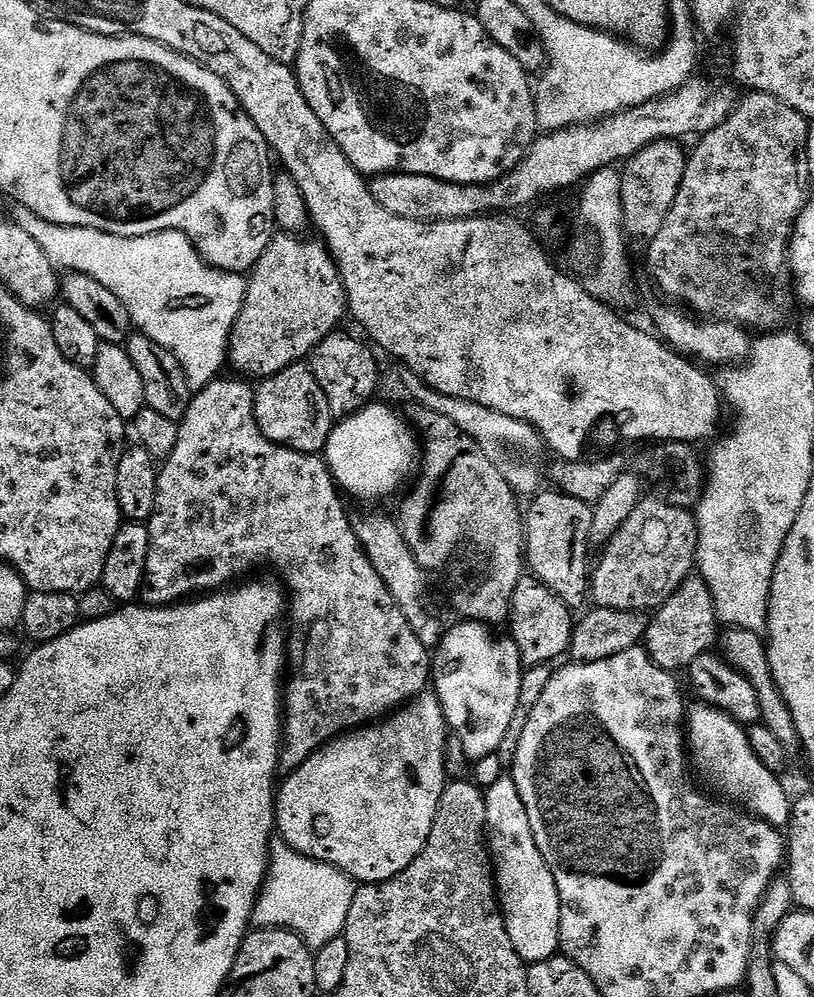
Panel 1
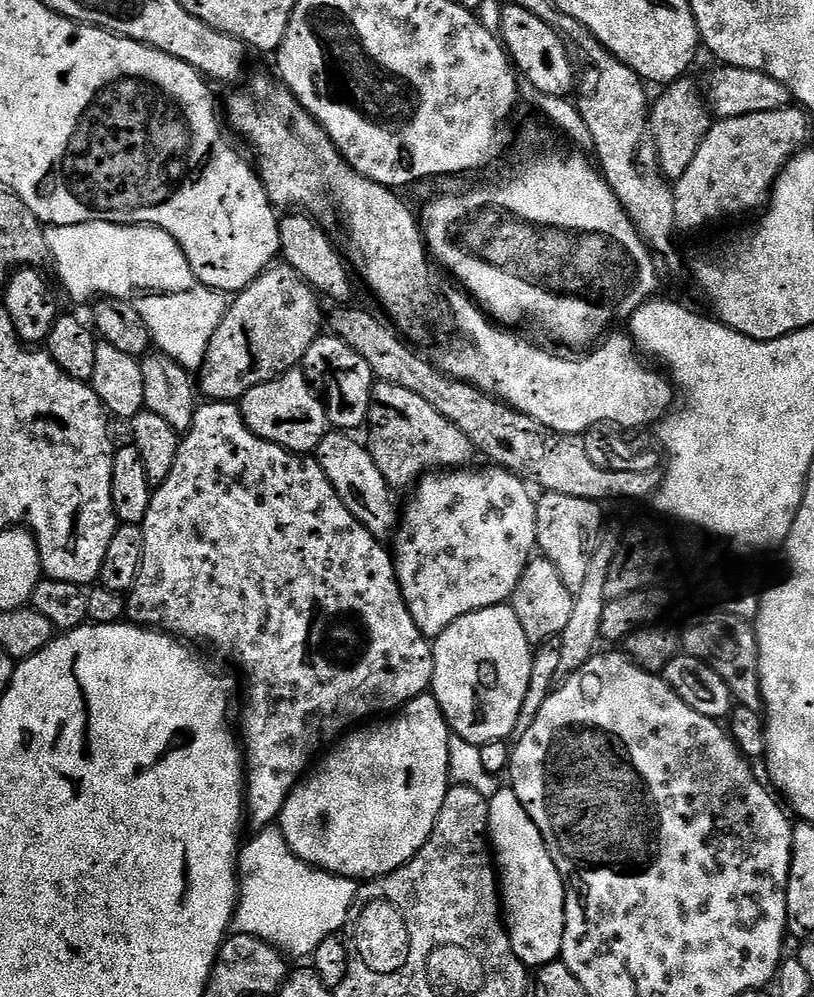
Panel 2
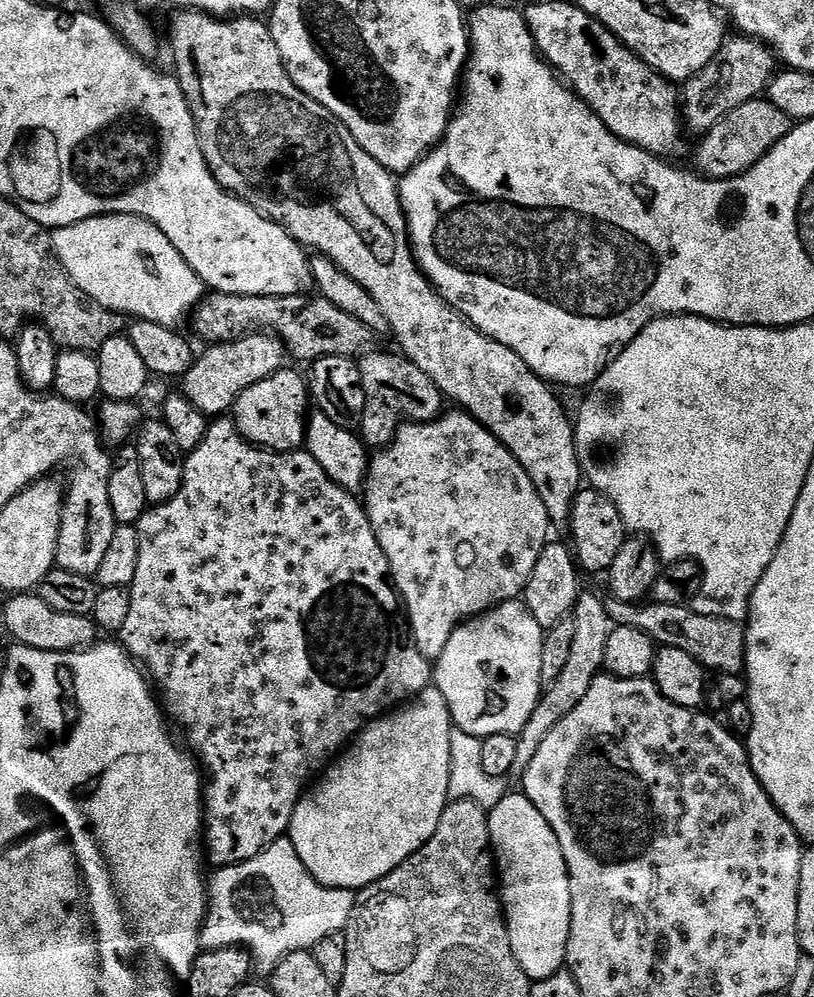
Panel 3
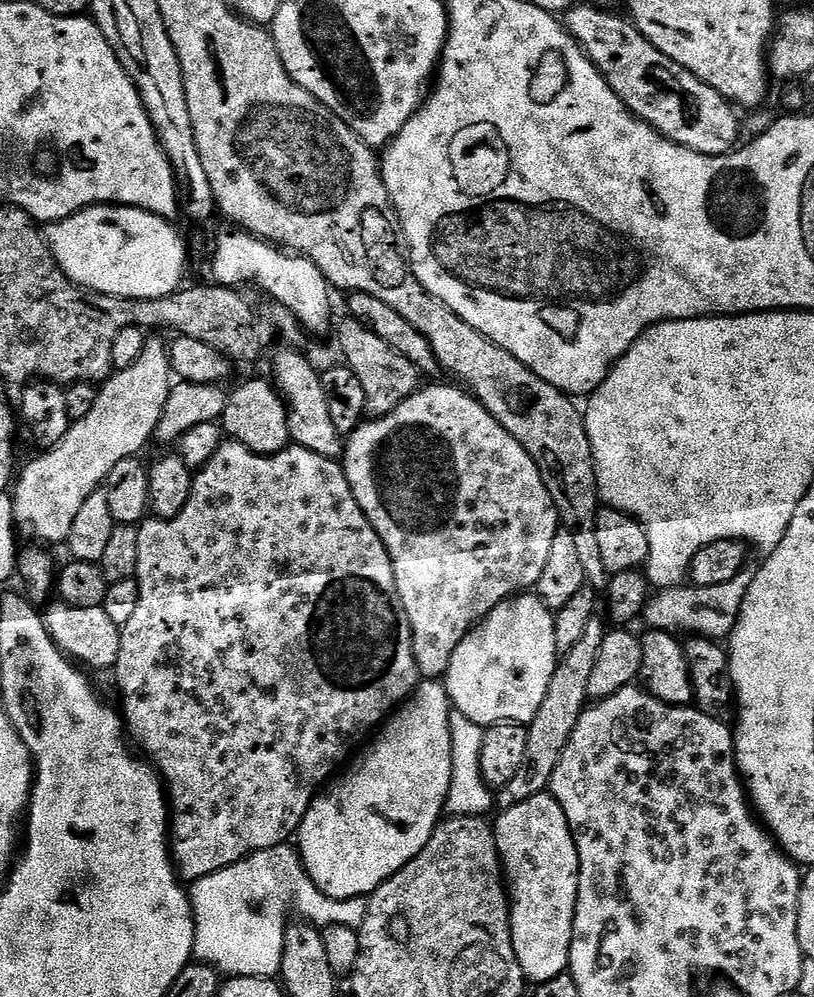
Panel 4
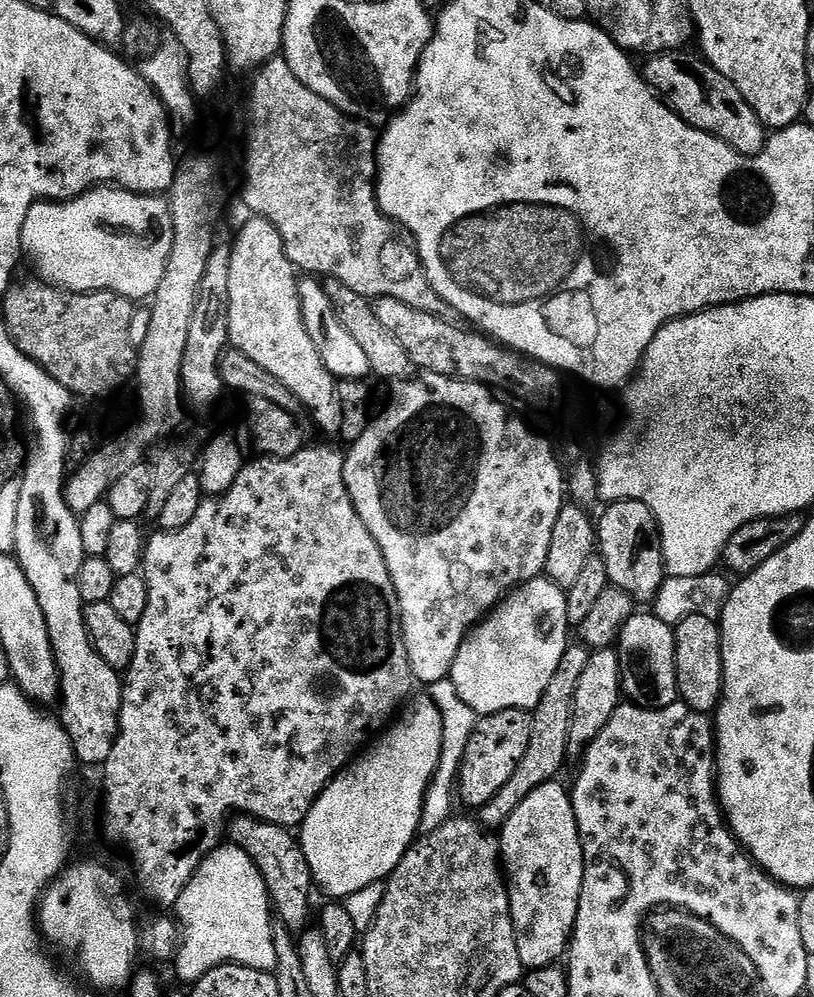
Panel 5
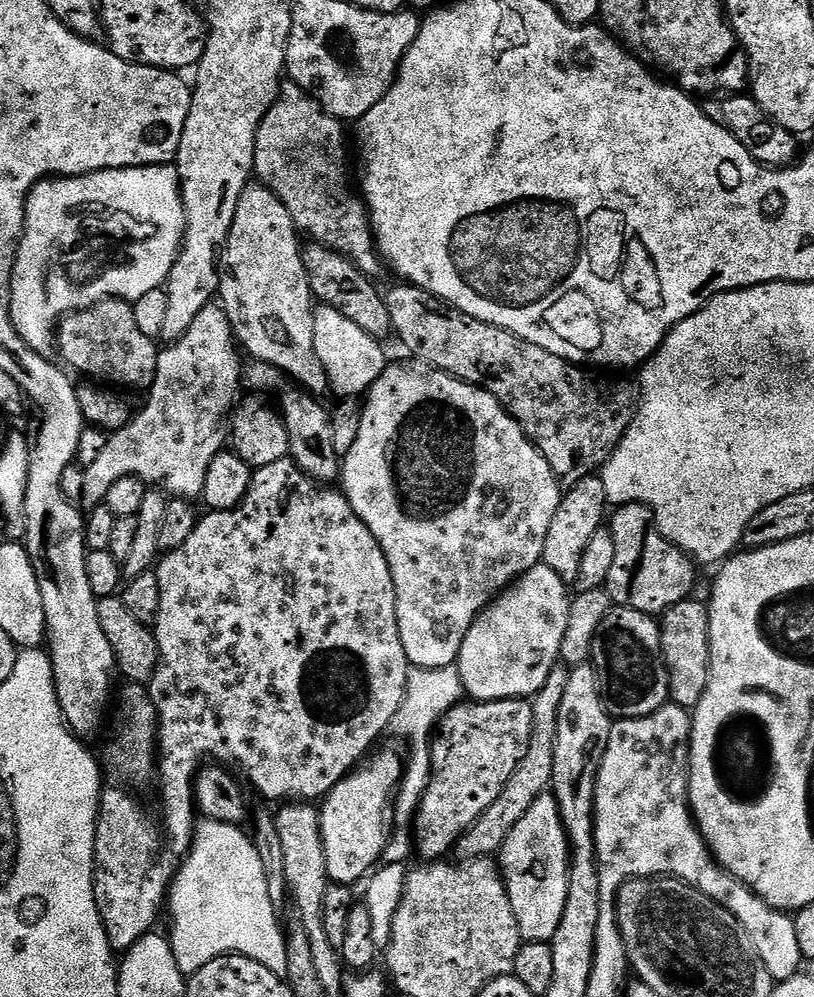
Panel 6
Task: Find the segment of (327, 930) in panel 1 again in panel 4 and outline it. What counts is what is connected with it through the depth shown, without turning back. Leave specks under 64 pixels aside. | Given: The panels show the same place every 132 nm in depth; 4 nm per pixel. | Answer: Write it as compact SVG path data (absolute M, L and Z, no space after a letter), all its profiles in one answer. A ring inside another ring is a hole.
M279 847L255 852L253 856L247 856L237 864L226 866L191 885L192 917L196 919L192 951L199 963L211 964L229 977L279 977L284 931L290 923L288 907L292 900L300 912L308 912L312 904L316 904L314 920L317 925L341 924L359 929L366 918L367 899L355 896L349 900L335 900L322 894L305 872L303 863L296 862L291 868L284 851L283 847Z

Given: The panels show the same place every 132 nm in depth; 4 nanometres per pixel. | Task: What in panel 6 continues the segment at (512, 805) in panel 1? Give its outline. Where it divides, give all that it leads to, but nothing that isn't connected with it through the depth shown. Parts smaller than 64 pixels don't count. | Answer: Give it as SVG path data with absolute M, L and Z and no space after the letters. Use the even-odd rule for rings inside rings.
M540 796L538 802L526 810L522 822L510 830L510 838L506 838L498 853L498 867L504 877L514 918L518 918L521 941L550 942L554 930L558 930L558 922L562 922L568 889L568 840L564 837L562 818L553 796Z

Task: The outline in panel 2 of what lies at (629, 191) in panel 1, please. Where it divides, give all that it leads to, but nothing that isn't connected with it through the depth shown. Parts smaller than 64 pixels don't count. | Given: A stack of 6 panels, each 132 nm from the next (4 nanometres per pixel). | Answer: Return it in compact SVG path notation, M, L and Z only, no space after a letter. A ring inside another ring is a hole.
M689 78L675 80L663 89L660 97L655 97L651 105L649 118L650 146L656 151L656 164L660 175L669 182L675 182L686 174L686 166L698 154L698 146L706 138L714 123L713 113L710 111L705 93Z

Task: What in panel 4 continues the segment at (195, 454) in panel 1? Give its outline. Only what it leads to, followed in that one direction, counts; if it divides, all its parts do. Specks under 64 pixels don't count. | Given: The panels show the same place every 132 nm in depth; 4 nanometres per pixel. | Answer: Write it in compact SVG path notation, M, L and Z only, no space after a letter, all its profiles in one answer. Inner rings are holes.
M234 438L225 439L214 456L193 475L190 498L186 502L184 509L169 520L148 518L139 525L138 570L134 579L138 582L138 607L135 614L130 618L130 622L126 622L121 627L118 662L114 669L116 688L120 691L121 705L119 704L119 707L122 709L122 719L126 725L127 735L133 741L136 739L144 747L145 753L143 752L143 755L146 757L147 763L156 769L166 789L170 805L170 851L172 853L172 862L176 866L181 881L195 882L206 878L210 874L214 874L218 870L222 870L226 866L237 864L239 860L244 860L247 856L253 856L255 852L267 852L269 848L279 848L287 845L287 840L291 836L293 839L299 833L300 823L306 818L308 807L312 805L312 801L316 799L321 789L333 779L334 773L332 771L344 759L347 761L357 751L357 749L355 750L356 743L364 735L367 737L373 730L379 729L380 725L388 719L390 713L399 708L415 692L418 683L418 673L416 671L416 659L414 658L414 646L412 645L412 627L406 618L406 610L398 598L392 559L388 556L388 551L382 542L382 538L378 538L374 526L370 526L366 514L358 506L343 467L336 460L327 460L322 454L314 454L310 450L295 446L289 446L283 452L276 452L272 456L259 456L256 452L251 452L246 445L239 444Z

